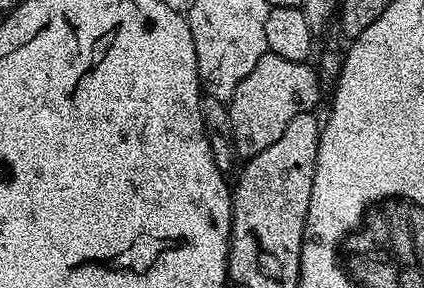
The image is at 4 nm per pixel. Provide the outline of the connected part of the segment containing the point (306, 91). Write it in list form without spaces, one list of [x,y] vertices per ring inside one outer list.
[[[267,51],[254,65],[254,70],[238,82],[232,99],[227,101],[232,137],[236,143],[236,155],[240,158],[257,156],[280,137],[290,118],[303,112],[312,112],[320,100],[322,85],[315,67],[311,63],[290,58],[278,58],[278,54]]]

